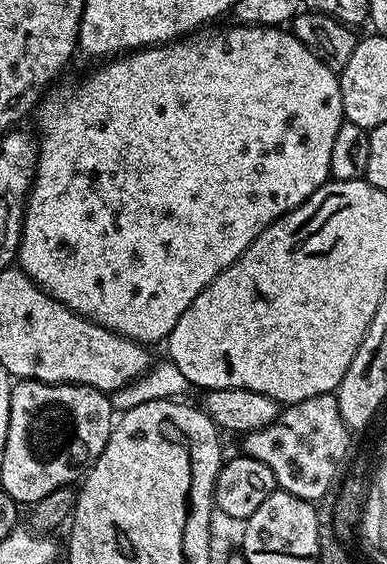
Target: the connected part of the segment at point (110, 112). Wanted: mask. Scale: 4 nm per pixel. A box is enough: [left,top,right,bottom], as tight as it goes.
[18,24,344,344]

